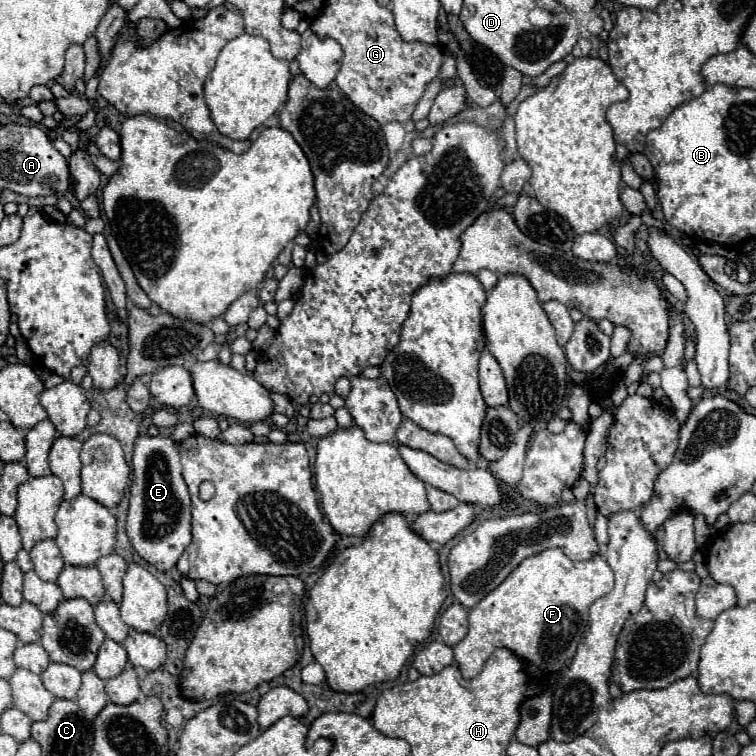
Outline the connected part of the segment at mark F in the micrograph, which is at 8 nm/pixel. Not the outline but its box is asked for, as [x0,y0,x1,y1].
[453,548,613,680]

